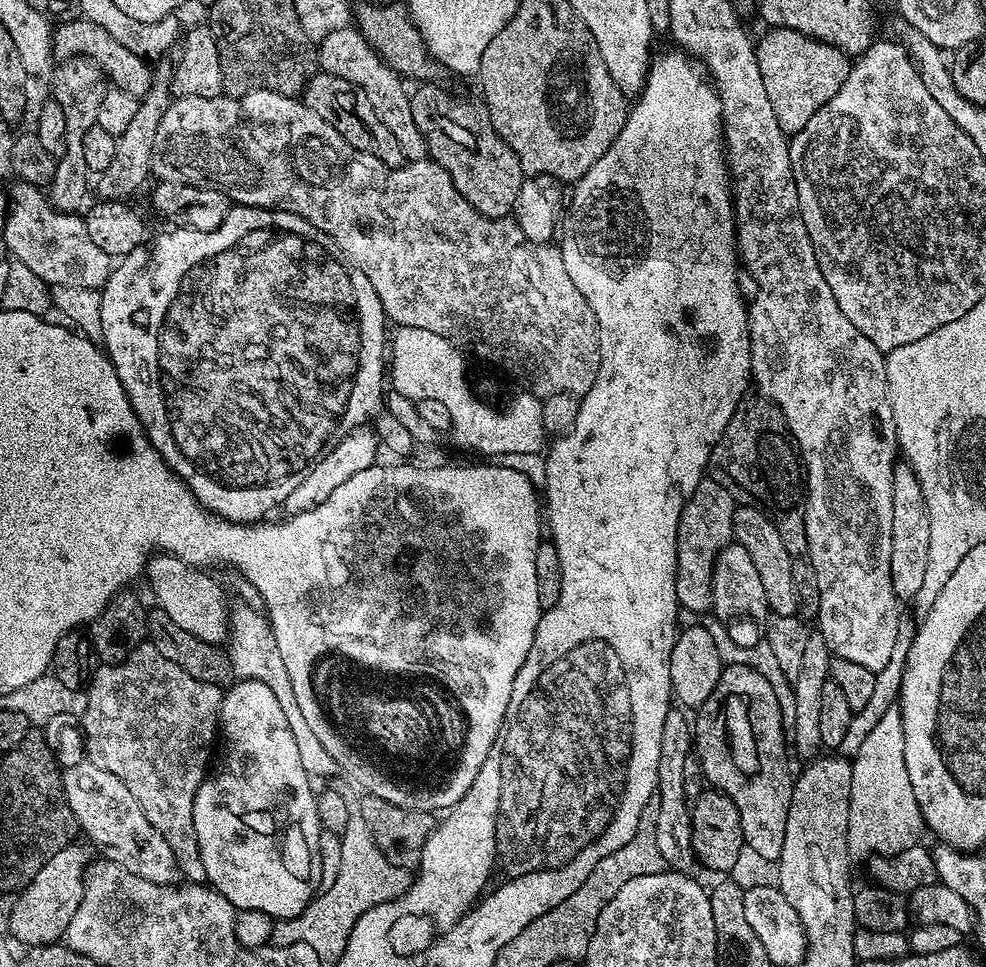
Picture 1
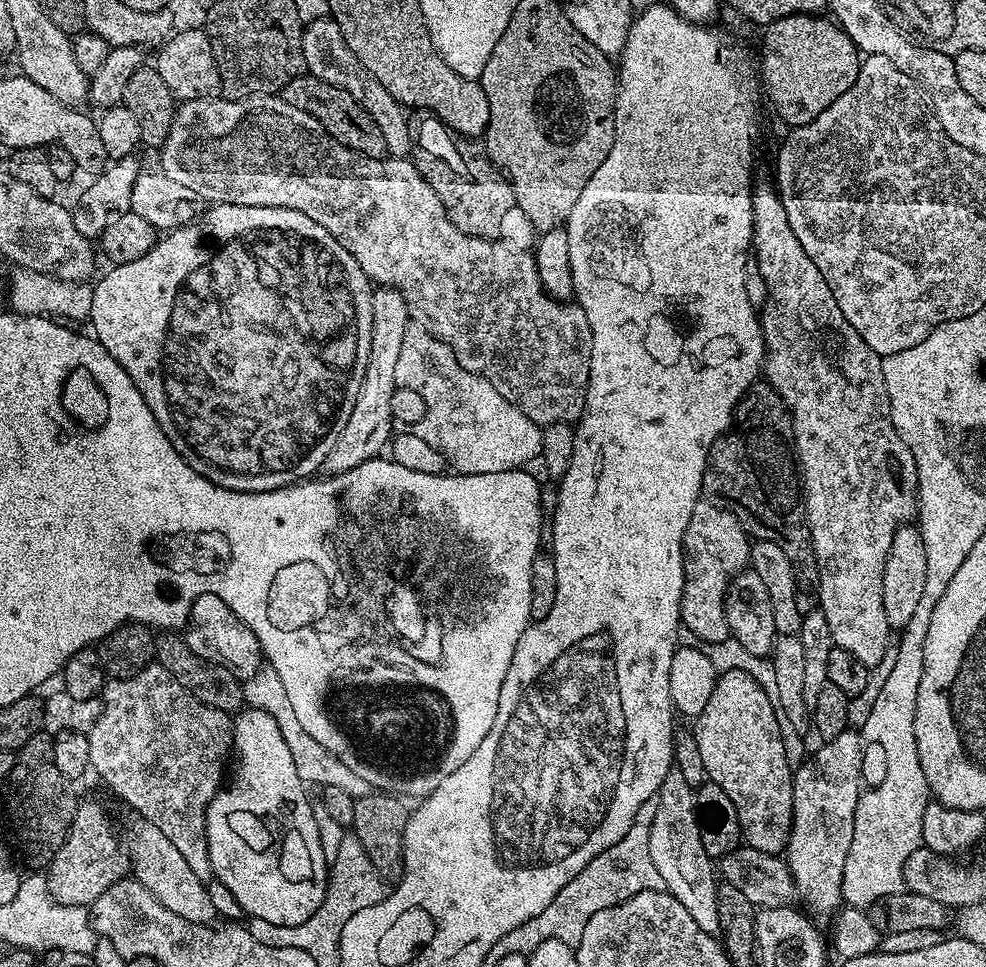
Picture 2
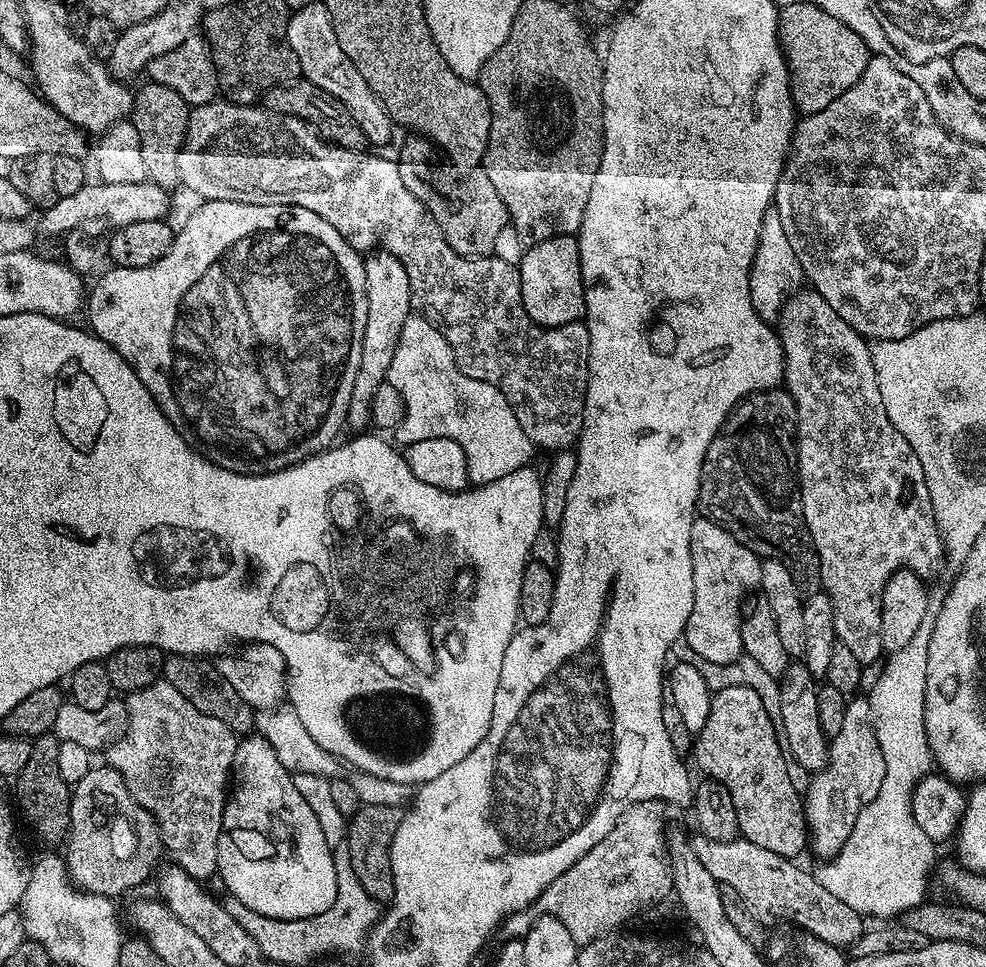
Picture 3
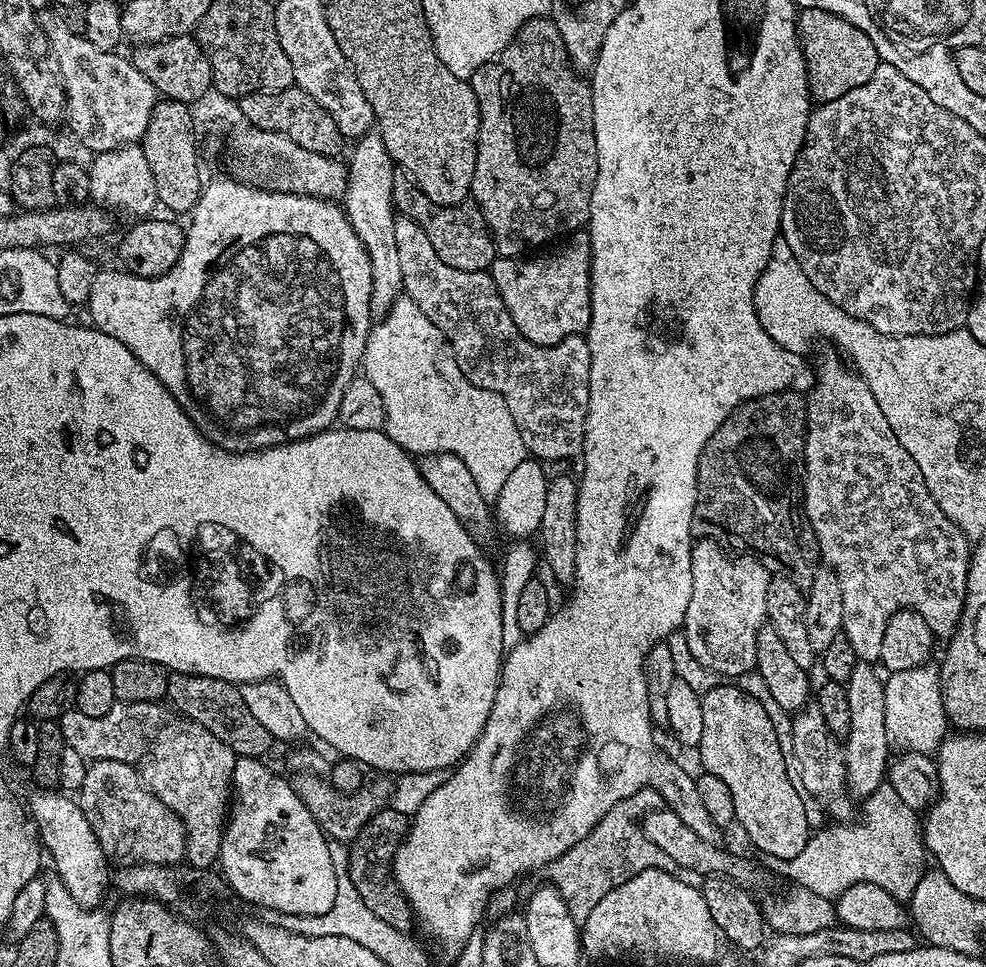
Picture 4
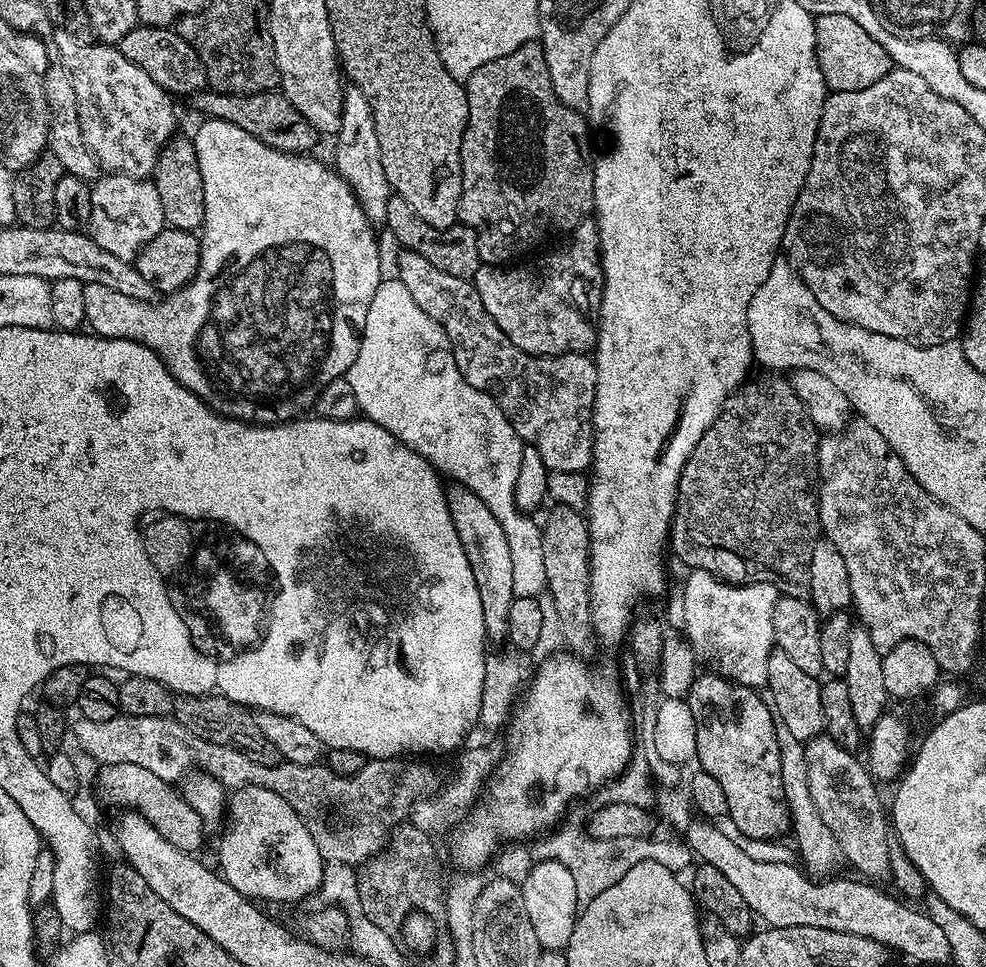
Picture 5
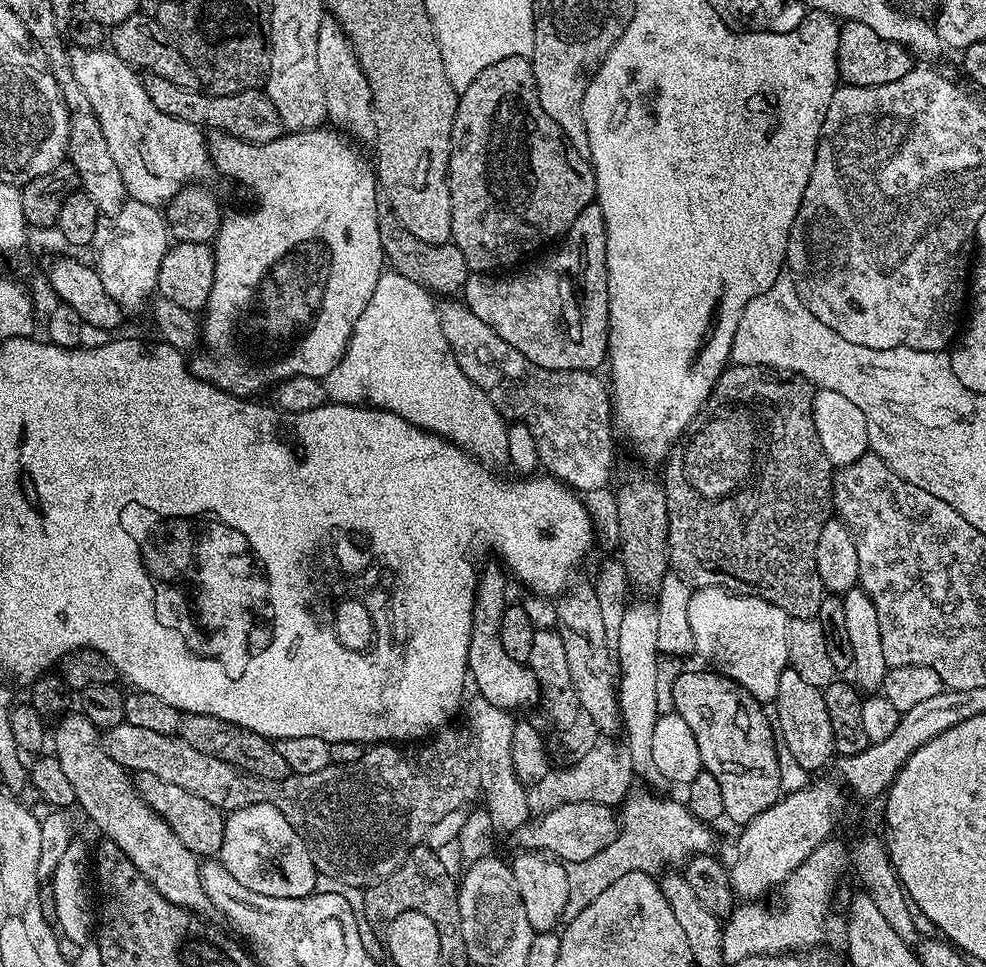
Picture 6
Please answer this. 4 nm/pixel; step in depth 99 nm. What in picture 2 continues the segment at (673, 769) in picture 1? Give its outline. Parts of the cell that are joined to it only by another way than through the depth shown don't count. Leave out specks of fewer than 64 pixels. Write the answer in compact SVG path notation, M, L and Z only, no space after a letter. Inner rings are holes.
M673 770L666 774L662 786L656 791L654 803L654 822L650 826L650 858L654 862L654 870L662 874L666 891L690 910L694 922L698 922L702 930L719 933L718 872L713 857L708 856L706 846L702 846L695 791L678 771Z

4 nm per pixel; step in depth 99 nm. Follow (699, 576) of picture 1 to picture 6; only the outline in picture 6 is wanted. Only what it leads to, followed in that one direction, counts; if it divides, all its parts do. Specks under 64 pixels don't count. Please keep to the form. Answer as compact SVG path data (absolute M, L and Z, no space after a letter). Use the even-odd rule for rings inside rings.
M700 586L689 598L689 620L695 655L700 655L708 663L705 665L711 666L720 675L728 676L741 684L754 699L761 702L775 701L778 694L778 678L782 676L782 670L789 667L786 650L789 619L786 610L766 602L761 596L737 594L729 592L727 588Z

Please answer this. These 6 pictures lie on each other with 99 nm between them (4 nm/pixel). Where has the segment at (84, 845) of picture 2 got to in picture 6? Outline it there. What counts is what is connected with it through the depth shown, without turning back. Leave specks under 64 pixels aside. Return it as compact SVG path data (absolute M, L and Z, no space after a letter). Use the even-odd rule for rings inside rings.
M137 772L134 783L138 795L159 814L166 826L170 826L170 830L174 830L174 834L178 834L178 842L182 842L186 850L190 850L197 858L219 857L225 813L210 806L210 802L203 798L198 798L198 794L190 794L190 790L182 790L182 786L174 786L174 782L158 778L158 774Z

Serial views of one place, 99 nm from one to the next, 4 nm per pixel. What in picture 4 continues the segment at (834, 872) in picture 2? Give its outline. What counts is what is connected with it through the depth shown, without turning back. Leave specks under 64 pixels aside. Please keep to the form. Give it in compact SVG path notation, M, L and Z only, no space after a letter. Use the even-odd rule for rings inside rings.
M857 662L846 683L846 699L850 702L850 734L843 737L842 743L848 791L856 798L867 798L873 792L881 791L890 768L890 741L886 734L886 694L884 680L876 670L871 664Z

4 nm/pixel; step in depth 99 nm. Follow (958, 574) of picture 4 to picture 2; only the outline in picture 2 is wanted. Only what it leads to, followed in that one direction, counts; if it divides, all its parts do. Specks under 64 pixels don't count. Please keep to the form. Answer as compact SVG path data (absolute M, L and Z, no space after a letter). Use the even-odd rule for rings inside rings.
M757 183L752 190L752 252L754 253L755 271L762 274L766 282L767 298L764 299L763 308L759 309L760 329L764 335L764 367L762 376L766 383L772 387L782 398L782 402L788 407L788 415L792 418L792 439L794 441L794 455L798 461L798 471L802 477L802 495L804 497L804 512L808 515L808 529L812 535L814 554L820 571L820 603L818 611L826 614L826 622L830 625L833 645L842 650L849 651L858 662L865 667L872 668L876 662L881 661L885 653L886 644L890 635L890 629L886 622L886 610L882 610L882 574L886 554L890 550L890 542L894 534L905 522L917 515L918 497L916 495L916 463L914 454L906 446L904 437L898 434L898 430L892 424L890 414L890 402L886 394L886 382L882 374L883 359L842 318L842 310L838 310L838 302L834 302L834 294L830 294L830 286L826 286L826 278L810 262L806 250L802 250L802 242L794 234L790 226L790 218L786 218L786 206L782 206L780 194L771 183Z

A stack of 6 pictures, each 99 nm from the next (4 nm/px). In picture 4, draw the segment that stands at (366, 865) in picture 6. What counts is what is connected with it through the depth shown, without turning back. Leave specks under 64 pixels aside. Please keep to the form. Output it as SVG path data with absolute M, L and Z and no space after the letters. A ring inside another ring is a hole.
M117 702L107 714L102 714L102 718L90 718L87 714L73 710L62 714L58 723L65 745L78 750L78 754L82 754L84 760L89 762L113 760L135 765L145 759L154 737L165 727L165 725L163 726L164 712L160 707L159 703L130 702L122 704ZM309 773L293 775L290 783L329 841L350 842L360 833L362 826L366 826L366 822L370 822L370 818L374 818L374 814L389 807L390 801L393 799L393 785L387 779L376 779L380 780L374 781L373 784L372 781L365 783L364 787L358 789L354 794L341 794L338 790L334 790L334 786L329 784L325 777Z

